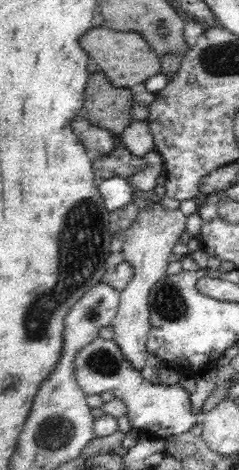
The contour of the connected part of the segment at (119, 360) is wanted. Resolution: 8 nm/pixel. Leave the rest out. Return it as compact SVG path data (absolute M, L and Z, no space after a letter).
M100 336L97 337L87 347L77 352L73 365L75 365L75 380L86 395L114 392L115 398L125 403L131 426L138 431L141 438L163 439L167 435L178 435L205 417L202 410L199 413L193 412L190 394L179 383L165 386L143 379L141 371L135 369L133 363L125 359L125 355L113 339L105 340Z

